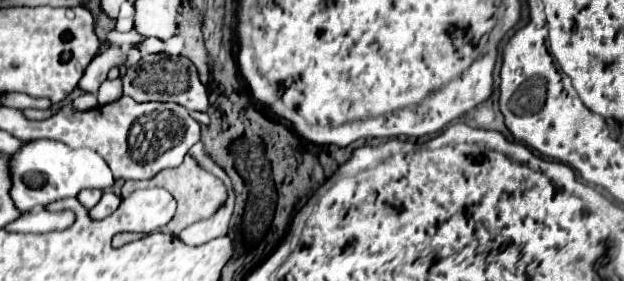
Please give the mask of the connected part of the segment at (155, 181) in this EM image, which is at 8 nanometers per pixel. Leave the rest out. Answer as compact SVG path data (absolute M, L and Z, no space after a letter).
M191 154L185 156L185 160L183 160L181 166L169 168L169 170L161 170L161 174L157 174L157 178L141 180L141 182L127 180L123 184L123 198L127 198L137 188L153 188L153 186L165 188L177 200L177 214L173 216L173 220L165 228L161 228L161 232L167 232L167 234L173 234L173 236L177 236L185 226L189 226L193 222L211 218L225 204L225 198L227 198L225 184L217 176L213 176L211 172L207 172L203 166L199 166L199 162L195 162L195 158Z

